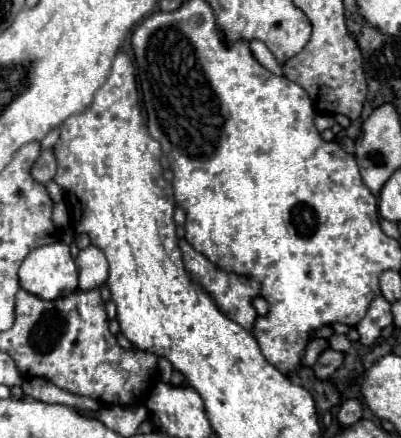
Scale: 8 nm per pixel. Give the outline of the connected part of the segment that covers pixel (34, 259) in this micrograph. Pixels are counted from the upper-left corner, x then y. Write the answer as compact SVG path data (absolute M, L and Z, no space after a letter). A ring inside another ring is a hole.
M62 241L36 247L22 261L20 271L18 271L18 279L20 279L20 287L24 291L28 291L40 299L46 299L46 301L54 301L58 297L70 295L72 291L76 291L76 285L78 285L78 271L76 271L74 259L70 255L70 247Z

